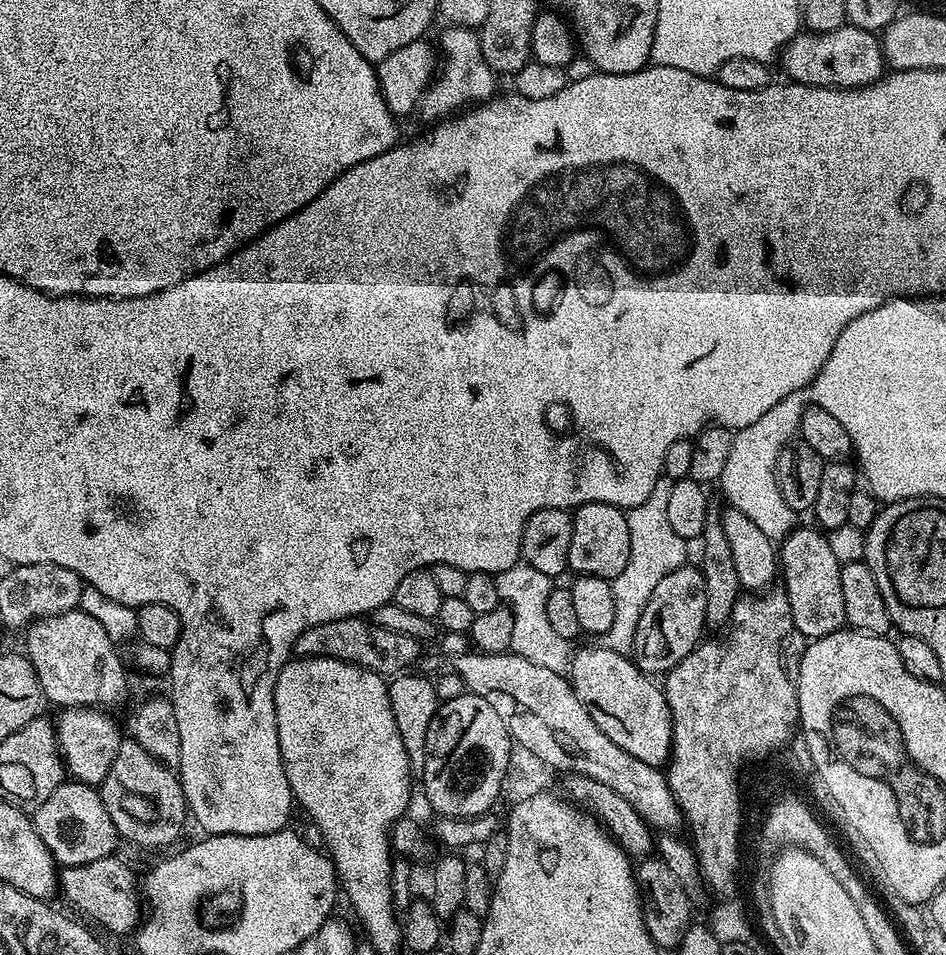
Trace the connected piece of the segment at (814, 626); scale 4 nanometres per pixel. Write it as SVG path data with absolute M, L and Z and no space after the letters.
M793 527L792 533L778 548L778 568L782 573L782 580L784 576L782 591L790 602L794 626L798 626L805 638L825 636L845 627L840 577L841 557L836 557L831 542L824 537L827 535L815 527L812 528Z

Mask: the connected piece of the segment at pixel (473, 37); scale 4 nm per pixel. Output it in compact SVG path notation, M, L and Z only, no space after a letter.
M448 26L445 29L440 36L440 52L438 48L439 59L441 56L444 61L441 64L439 61L438 71L431 77L428 89L421 96L418 105L418 116L432 120L431 122L455 117L461 110L479 106L497 95L498 76L486 62L486 58L482 58L479 35L470 28Z

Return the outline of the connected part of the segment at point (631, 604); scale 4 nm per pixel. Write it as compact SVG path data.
M661 478L654 486L654 490L650 490L646 502L627 509L630 558L626 561L626 570L622 570L622 574L618 574L612 581L614 622L602 637L603 643L615 652L627 653L633 647L638 630L638 618L642 618L642 610L646 610L646 602L650 594L654 594L654 586L658 586L658 582L662 582L666 574L678 570L682 566L681 562L687 561L684 559L688 556L689 545L682 538L678 538L678 534L674 534L666 514L672 485L673 481Z

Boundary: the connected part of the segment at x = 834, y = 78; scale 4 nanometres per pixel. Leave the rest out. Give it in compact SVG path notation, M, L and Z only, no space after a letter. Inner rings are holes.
M850 23L822 34L801 31L784 45L778 64L784 67L789 81L809 84L812 88L865 88L886 72L884 49L877 33L856 28Z

